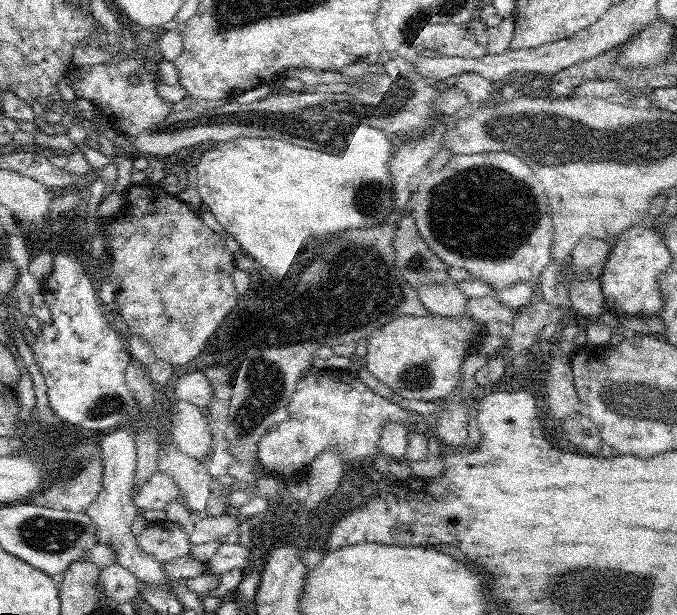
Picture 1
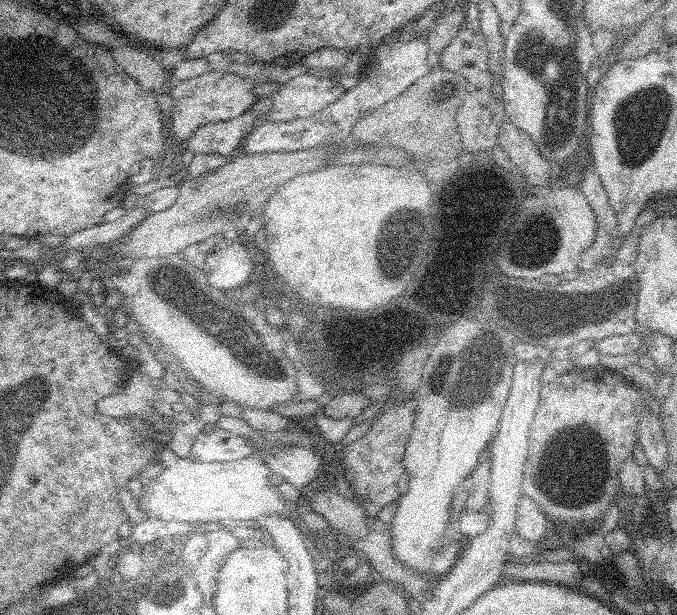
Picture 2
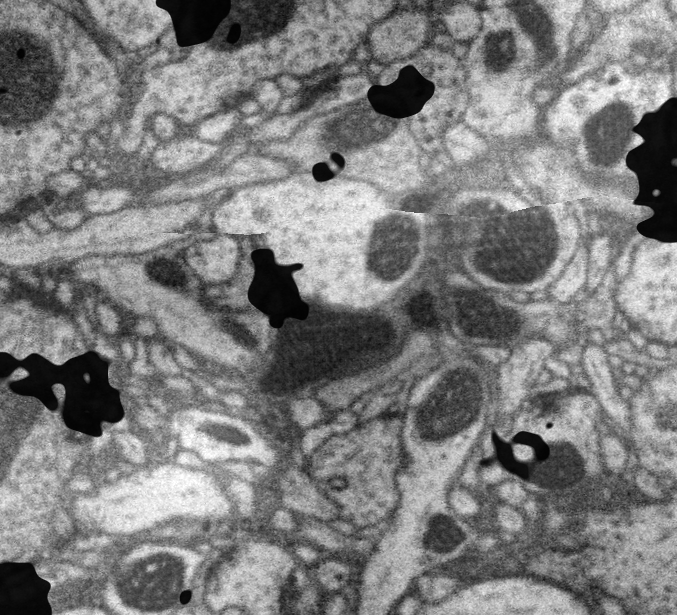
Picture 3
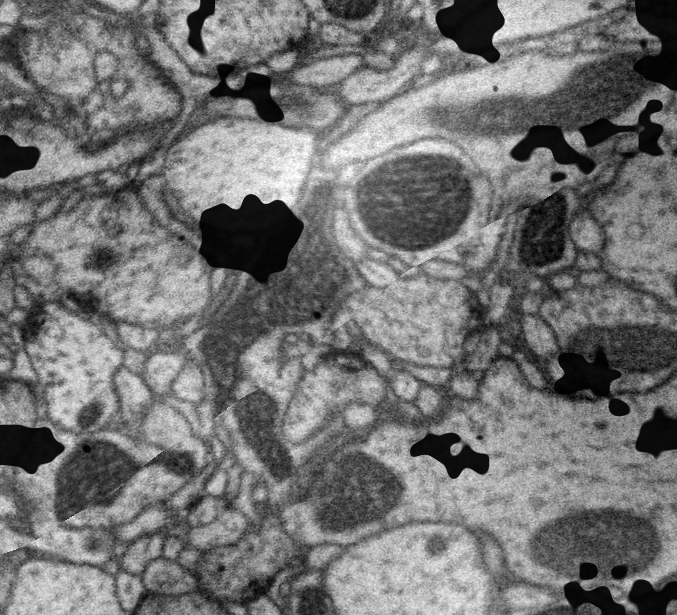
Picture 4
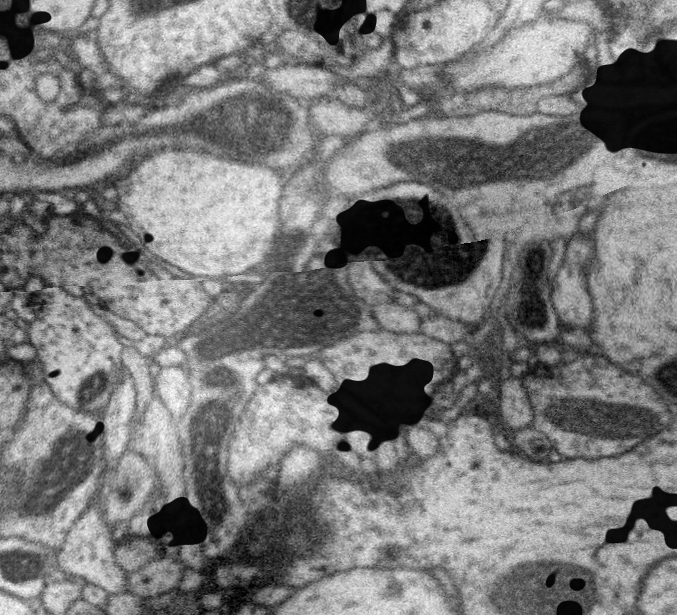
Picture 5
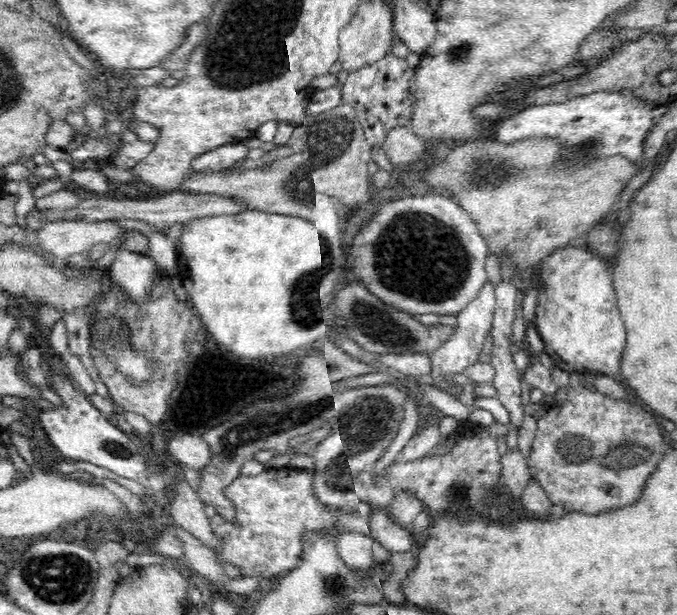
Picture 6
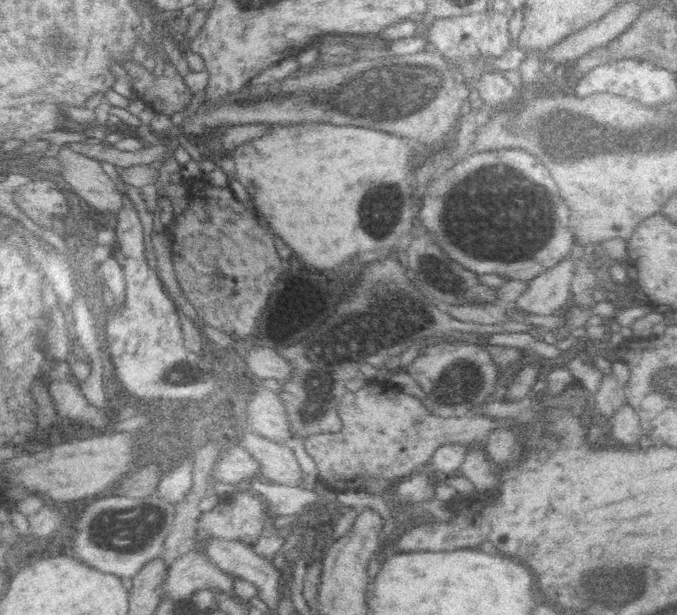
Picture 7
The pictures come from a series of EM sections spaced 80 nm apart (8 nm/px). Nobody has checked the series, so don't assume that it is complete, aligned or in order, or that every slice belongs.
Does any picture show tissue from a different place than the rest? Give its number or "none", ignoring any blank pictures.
none

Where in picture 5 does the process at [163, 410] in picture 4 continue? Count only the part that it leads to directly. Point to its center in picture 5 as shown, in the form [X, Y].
[155, 431]

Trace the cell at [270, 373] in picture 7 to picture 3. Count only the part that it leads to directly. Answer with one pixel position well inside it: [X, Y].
[305, 413]

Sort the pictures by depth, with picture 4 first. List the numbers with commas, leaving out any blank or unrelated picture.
4, 5, 1, 7, 6, 3, 2

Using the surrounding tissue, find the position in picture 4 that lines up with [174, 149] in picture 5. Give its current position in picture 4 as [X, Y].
[224, 123]

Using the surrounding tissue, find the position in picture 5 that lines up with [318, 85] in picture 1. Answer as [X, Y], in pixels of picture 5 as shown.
[226, 71]

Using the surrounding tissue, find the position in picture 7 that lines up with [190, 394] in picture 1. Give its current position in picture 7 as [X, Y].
[251, 363]

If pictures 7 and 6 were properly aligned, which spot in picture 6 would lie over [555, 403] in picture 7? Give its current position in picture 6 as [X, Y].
[460, 457]

